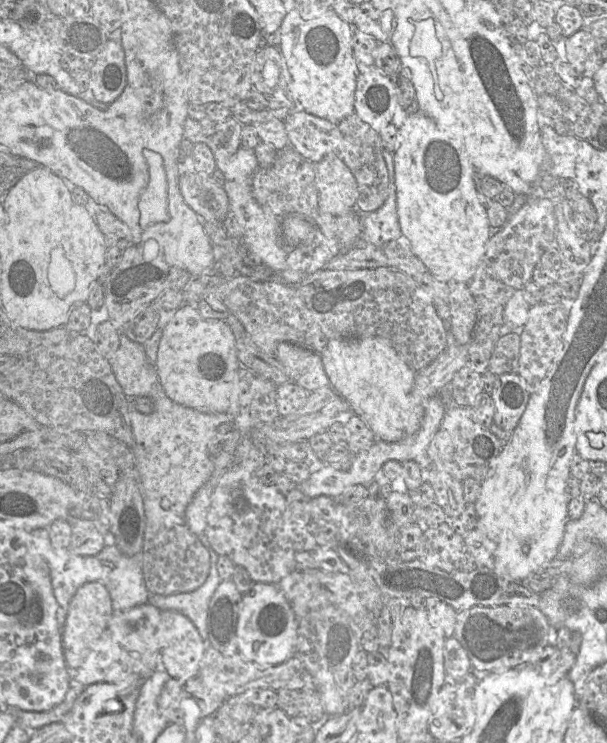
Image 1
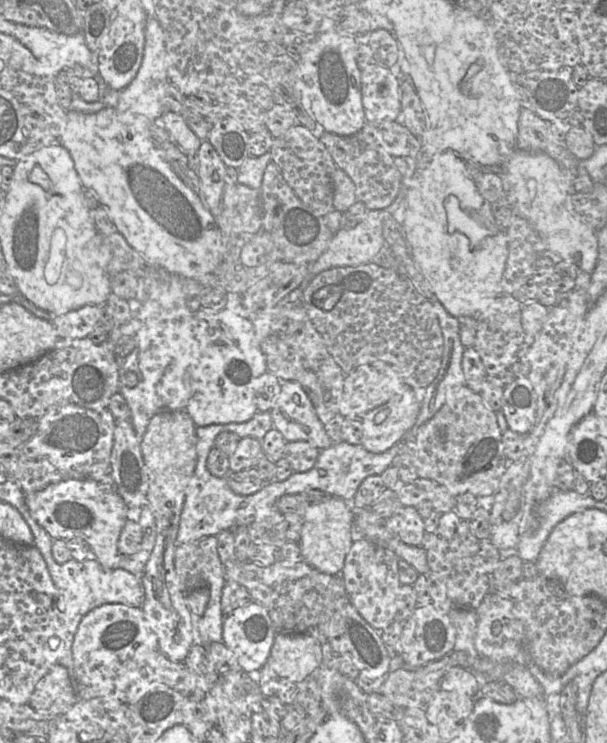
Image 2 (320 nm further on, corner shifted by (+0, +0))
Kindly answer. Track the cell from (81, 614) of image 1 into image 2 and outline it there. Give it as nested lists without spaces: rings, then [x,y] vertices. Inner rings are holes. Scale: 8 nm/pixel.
[[[68,479],[51,484],[44,489],[26,494],[26,506],[32,518],[44,528],[52,539],[81,538],[105,568],[117,568],[118,539],[127,520],[129,509],[120,495],[105,490],[92,480]]]

